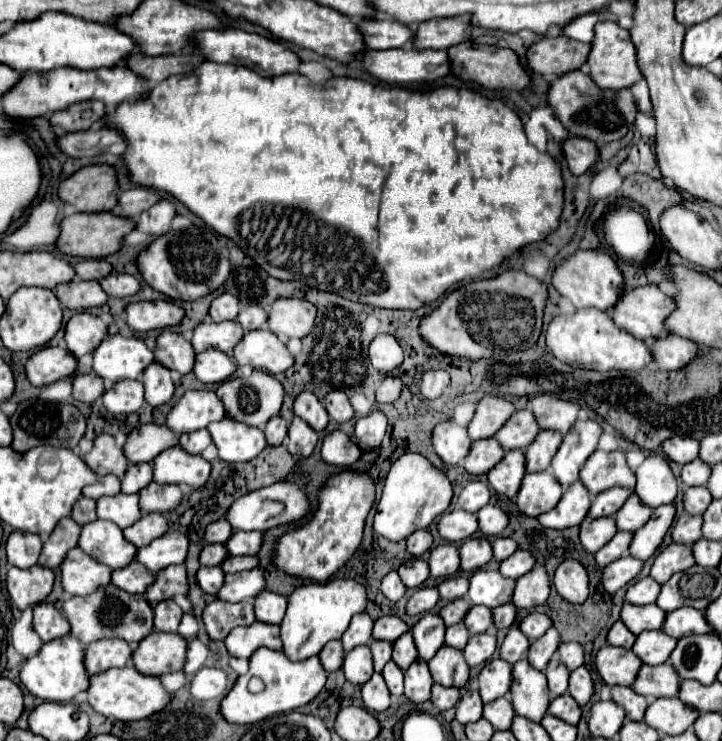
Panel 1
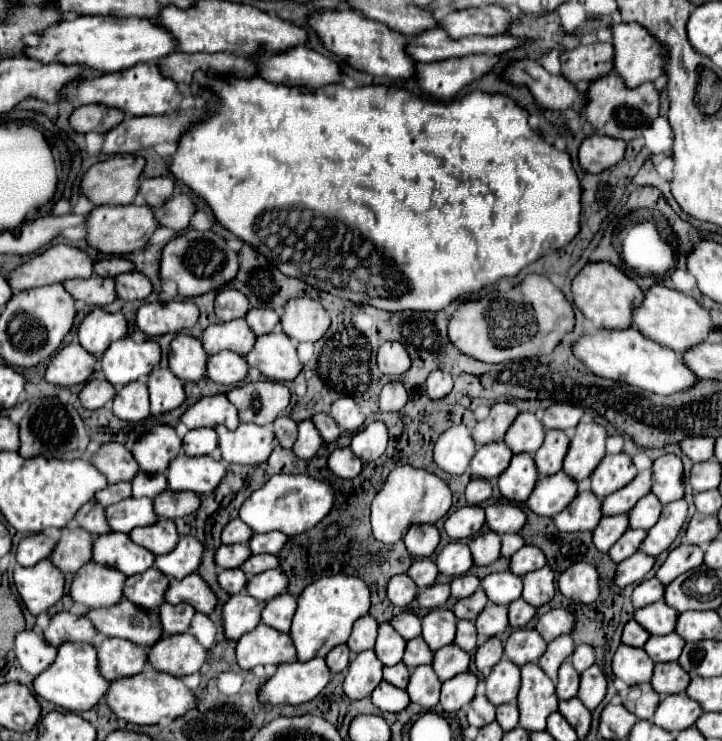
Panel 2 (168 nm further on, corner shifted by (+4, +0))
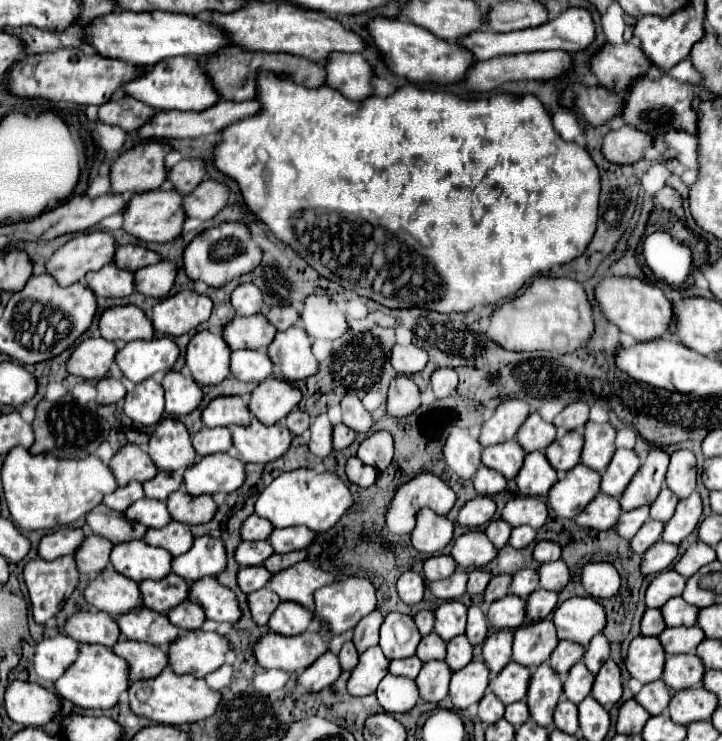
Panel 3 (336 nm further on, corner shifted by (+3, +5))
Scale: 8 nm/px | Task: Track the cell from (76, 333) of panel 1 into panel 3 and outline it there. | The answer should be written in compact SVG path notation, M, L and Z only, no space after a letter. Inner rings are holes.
M135 304L105 310L99 320L99 330L105 340L113 340L119 346L123 346L123 342L151 340L155 336L151 320Z

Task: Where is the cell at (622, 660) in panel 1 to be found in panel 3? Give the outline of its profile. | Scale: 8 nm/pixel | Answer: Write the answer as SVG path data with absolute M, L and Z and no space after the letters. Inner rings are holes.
M637 636L629 646L625 664L629 674L643 684L659 680L663 676L663 666L665 666L665 650L659 638Z

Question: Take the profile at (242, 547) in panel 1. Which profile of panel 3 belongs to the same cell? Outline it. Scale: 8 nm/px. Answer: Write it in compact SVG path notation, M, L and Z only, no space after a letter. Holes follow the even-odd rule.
M291 526L291 528L273 530L269 542L273 544L277 554L287 554L293 550L307 548L315 538L317 538L317 532L307 530L307 526Z

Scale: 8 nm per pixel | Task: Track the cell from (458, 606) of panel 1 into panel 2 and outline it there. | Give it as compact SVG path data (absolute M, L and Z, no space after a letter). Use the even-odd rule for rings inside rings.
M476 591L476 593L472 593L470 597L456 601L456 605L454 605L454 615L456 615L458 621L460 621L460 619L470 619L470 621L474 621L474 619L478 617L478 613L484 609L486 603L488 603L488 599L484 597L484 593L482 593L482 591Z

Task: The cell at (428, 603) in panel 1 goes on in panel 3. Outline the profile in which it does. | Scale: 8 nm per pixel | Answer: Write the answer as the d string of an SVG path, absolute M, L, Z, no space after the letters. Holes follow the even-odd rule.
M455 570L449 578L431 582L431 592L441 600L457 600L467 592L467 572Z

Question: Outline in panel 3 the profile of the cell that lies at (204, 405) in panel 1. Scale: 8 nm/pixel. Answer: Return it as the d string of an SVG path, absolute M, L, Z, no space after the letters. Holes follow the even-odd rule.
M221 396L215 398L203 410L203 422L209 428L215 426L249 426L251 412L247 410L247 400L241 396Z

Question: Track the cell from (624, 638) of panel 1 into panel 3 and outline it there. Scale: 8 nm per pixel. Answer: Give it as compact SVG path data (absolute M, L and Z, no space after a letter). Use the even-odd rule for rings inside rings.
M659 610L645 612L645 616L641 620L641 634L643 636L659 636L665 628L667 628L667 624L663 622L663 616L659 614Z

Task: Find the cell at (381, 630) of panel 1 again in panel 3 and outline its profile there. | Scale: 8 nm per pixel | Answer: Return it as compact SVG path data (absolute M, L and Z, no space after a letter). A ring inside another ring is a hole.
M421 610L415 614L415 624L419 628L419 632L425 636L429 632L433 632L433 624L435 624L435 612L433 610Z

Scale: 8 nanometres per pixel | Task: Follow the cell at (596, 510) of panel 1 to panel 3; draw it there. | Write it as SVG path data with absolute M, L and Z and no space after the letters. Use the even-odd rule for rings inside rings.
M653 448L645 464L639 468L639 474L633 476L631 484L623 492L621 508L635 510L639 506L651 504L659 496L659 490L665 482L667 466L669 466L669 454L659 448Z

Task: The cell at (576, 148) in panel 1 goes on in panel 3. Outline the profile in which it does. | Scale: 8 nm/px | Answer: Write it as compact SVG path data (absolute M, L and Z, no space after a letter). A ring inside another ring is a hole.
M621 126L619 130L611 130L605 140L603 140L603 154L609 162L615 164L635 164L645 156L645 150L653 146L653 136L651 134L643 134L641 130L633 128L633 126Z

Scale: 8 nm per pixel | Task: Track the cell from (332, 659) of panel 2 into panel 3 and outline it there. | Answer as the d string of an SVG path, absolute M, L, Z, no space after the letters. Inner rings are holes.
M345 642L341 652L339 652L339 662L341 662L341 668L343 670L353 670L359 662L359 652L355 650L353 642Z

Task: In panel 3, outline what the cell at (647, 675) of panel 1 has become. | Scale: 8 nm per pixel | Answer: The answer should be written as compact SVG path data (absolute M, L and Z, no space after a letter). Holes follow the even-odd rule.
M677 654L667 656L663 680L671 690L693 688L703 680L705 666L697 654Z

